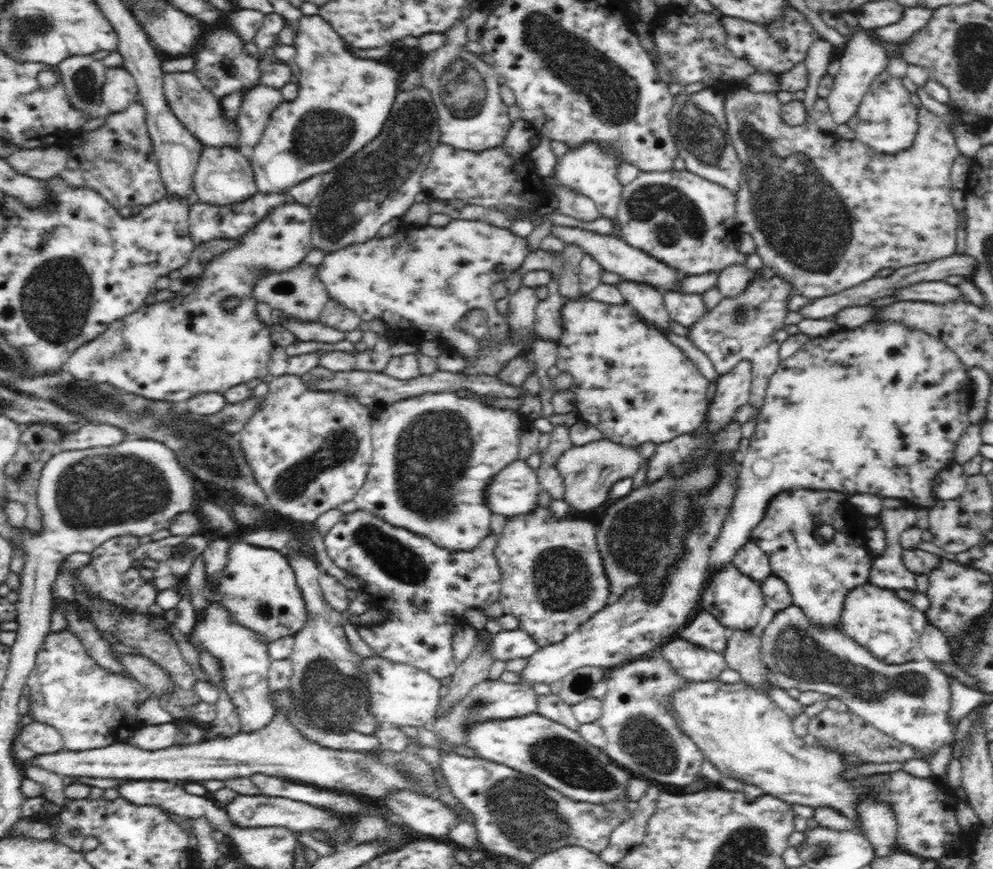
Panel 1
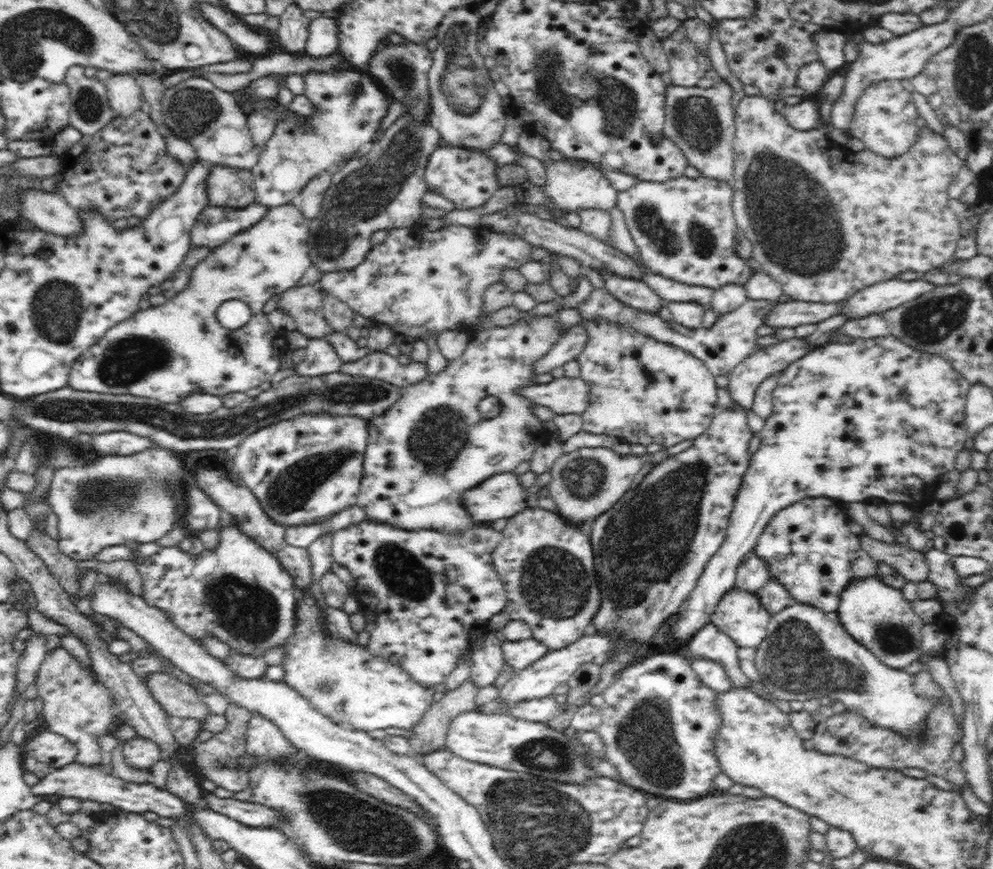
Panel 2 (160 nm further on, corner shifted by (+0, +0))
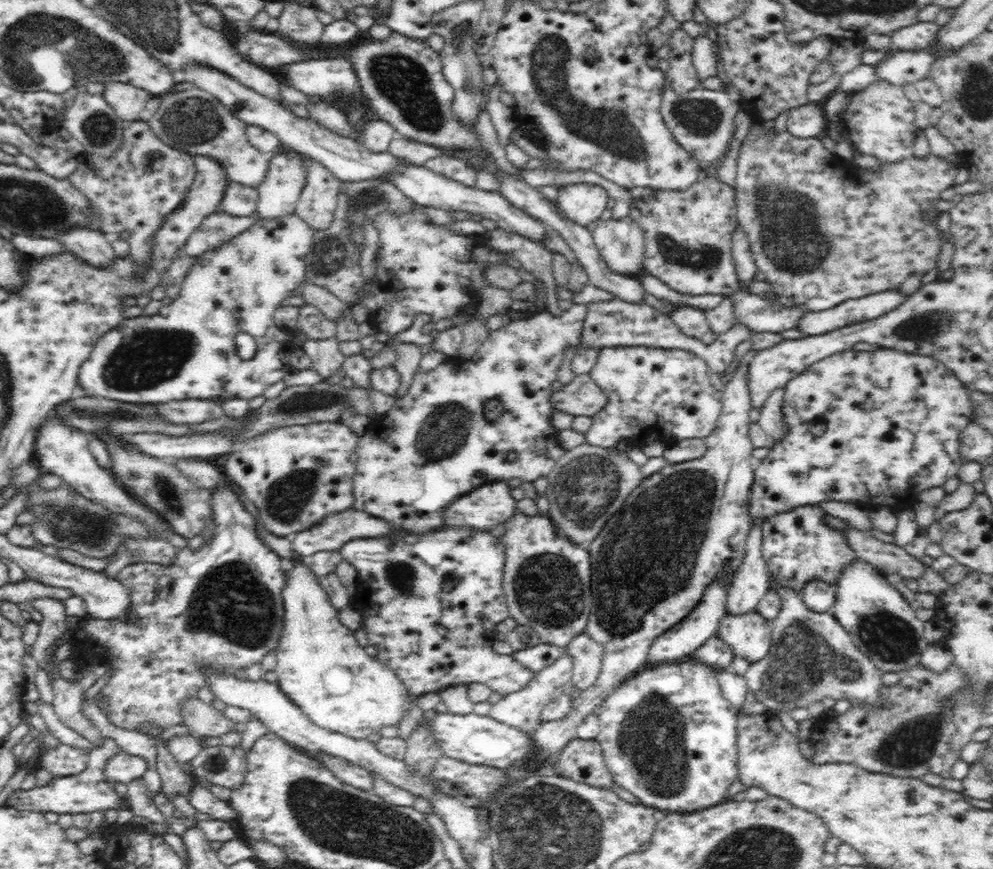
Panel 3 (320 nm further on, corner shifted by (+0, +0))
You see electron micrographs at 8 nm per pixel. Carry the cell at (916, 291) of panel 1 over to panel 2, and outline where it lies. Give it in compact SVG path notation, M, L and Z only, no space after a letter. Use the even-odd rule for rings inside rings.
M896 278L886 282L877 282L864 288L864 290L860 290L852 298L848 298L839 314L852 319L862 318L870 314L882 314L886 310L903 305L904 302L924 296L936 287L938 286L924 281L924 278L913 281Z

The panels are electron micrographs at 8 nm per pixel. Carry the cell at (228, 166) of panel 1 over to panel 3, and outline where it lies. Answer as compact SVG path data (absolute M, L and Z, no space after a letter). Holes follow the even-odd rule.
M228 179L219 209L232 216L252 216L257 212L258 191Z

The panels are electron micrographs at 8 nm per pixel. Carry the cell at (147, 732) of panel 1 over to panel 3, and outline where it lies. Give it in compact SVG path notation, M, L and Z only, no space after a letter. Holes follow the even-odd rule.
M116 752L107 760L104 776L110 784L116 782L128 784L144 776L144 772L146 772L146 761L143 758Z

